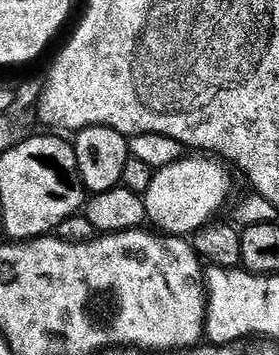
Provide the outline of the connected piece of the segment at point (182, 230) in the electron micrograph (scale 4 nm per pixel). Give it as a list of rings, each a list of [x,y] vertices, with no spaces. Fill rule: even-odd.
[[[192,154],[188,158],[176,159],[159,169],[153,175],[156,177],[149,182],[148,189],[142,192],[148,220],[156,223],[155,227],[161,233],[181,238],[191,237],[204,224],[213,223],[228,196],[228,172],[224,169],[223,159],[208,154]]]

